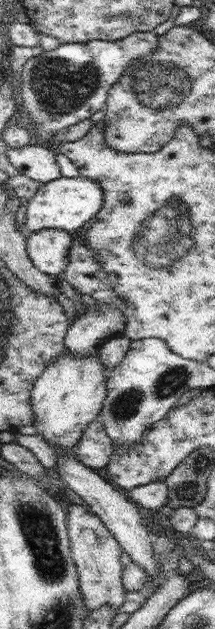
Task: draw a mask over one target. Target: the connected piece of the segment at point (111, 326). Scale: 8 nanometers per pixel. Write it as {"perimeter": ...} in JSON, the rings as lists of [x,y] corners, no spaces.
{"perimeter":[[[110,304],[84,310],[68,328],[64,340],[66,350],[77,356],[98,353],[106,340],[122,335],[127,322],[123,311]]]}

